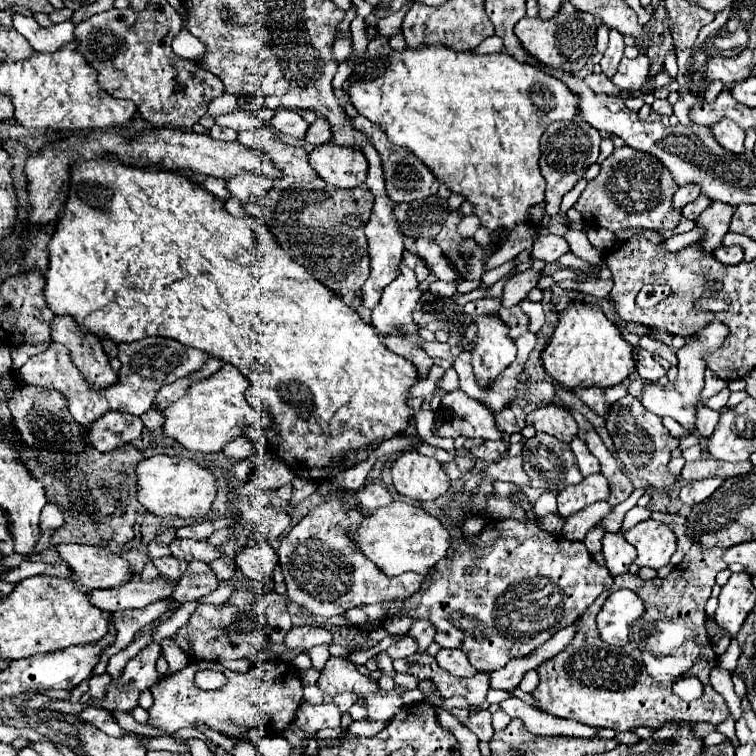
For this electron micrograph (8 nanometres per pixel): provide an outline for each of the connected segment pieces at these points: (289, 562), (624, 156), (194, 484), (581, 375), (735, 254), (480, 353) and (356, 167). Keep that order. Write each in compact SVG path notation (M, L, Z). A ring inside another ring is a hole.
M369 483L363 489L355 491L355 499L357 499L357 505L351 505L345 499L343 499L343 503L341 503L341 499L323 501L321 505L313 507L279 543L277 557L279 557L279 565L283 569L287 595L293 603L301 605L309 613L315 613L321 617L343 615L347 609L353 609L357 605L379 603L385 599L407 599L419 589L419 583L423 579L421 575L405 573L399 577L387 577L383 571L379 571L379 567L373 561L367 561L367 557L363 557L363 553L359 553L359 549L355 549L355 541L351 541L351 537L349 537L349 533L359 529L359 521L363 519L363 515L367 515L379 507L391 505L393 495L381 483Z
M621 145L615 147L615 151L601 163L599 175L589 181L579 201L575 203L575 209L583 213L585 221L591 227L603 227L611 233L639 227L671 231L681 219L681 213L675 211L671 203L677 189L679 185L675 185L671 173L661 165L659 159Z
M153 455L137 467L137 495L143 507L167 521L175 517L201 519L209 513L217 495L217 477L205 465L179 455Z
M571 301L571 305L559 313L559 323L541 359L545 371L563 387L613 387L635 369L633 349L635 347L623 339L623 331L605 317L599 305Z
M719 247L713 251L713 255L725 265L737 265L743 261L743 251L739 247Z
M475 315L477 339L473 355L473 371L483 387L487 387L495 377L515 361L517 347L509 337L509 325L497 315Z
M327 143L315 147L309 153L309 161L325 183L343 189L361 185L367 175L367 159L359 149L353 147L339 147L335 143Z

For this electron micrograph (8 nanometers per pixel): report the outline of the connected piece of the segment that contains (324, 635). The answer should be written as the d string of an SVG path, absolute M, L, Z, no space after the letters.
M301 625L293 627L285 637L285 647L295 651L307 651L315 645L331 645L331 633L319 625Z

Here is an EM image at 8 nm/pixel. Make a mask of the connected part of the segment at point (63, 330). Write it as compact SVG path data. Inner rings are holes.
M55 315L51 321L51 339L63 343L71 351L75 367L93 387L107 387L117 381L117 375L109 367L109 359L101 347L101 341L97 337L91 337L91 333L83 333L79 325L75 325L73 317Z

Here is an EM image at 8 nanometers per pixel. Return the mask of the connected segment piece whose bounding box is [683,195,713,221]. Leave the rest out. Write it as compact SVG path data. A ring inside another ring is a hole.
M699 195L695 201L691 201L689 205L685 205L685 209L683 209L683 215L685 217L689 217L689 219L697 219L705 209L707 209L707 205L711 205L713 201L709 199L709 197L705 197L705 195Z

